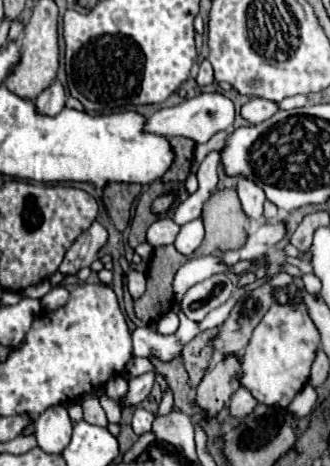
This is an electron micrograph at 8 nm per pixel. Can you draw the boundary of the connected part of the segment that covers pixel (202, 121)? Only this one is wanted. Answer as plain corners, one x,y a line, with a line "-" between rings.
201,92
189,100
185,98
177,106
161,108
159,112
155,112
147,120
147,132
155,132
155,134
161,134
167,138
183,136
183,138
191,138
195,144
199,144
199,142
207,142
213,134
217,134
221,130
233,130
235,114
237,114
235,104
221,92

